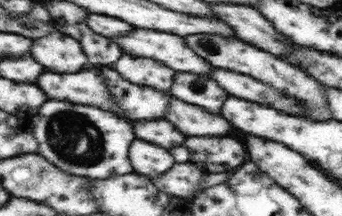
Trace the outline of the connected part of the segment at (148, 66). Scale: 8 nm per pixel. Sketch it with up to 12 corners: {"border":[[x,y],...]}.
{"border":[[124,55],[116,67],[126,79],[170,91],[174,69],[154,59]]}

